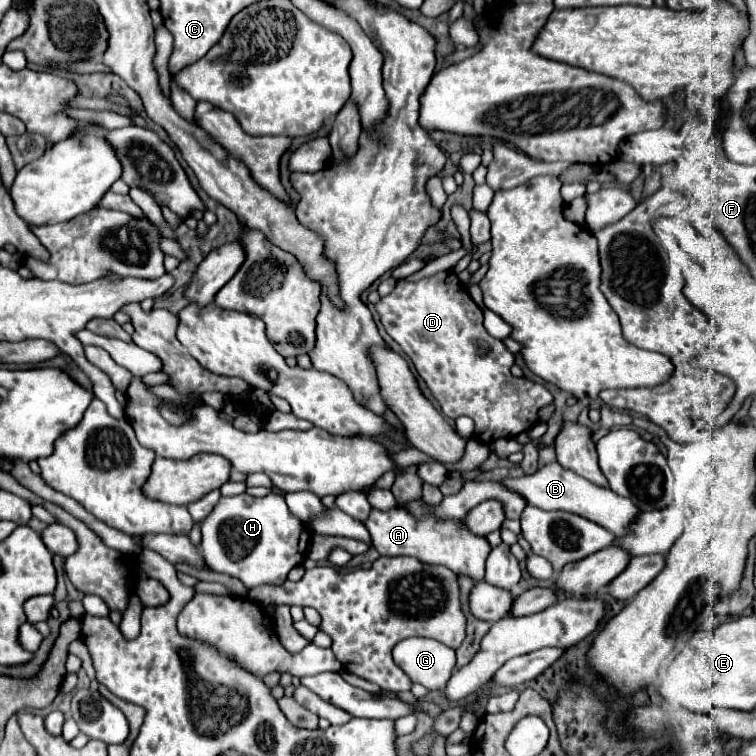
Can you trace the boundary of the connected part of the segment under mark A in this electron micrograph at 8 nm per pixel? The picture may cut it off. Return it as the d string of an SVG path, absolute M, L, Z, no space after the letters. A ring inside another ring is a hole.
M392 508L388 512L372 510L364 526L368 528L372 536L372 546L378 550L380 556L414 556L422 564L446 566L458 576L468 576L474 582L484 580L484 562L492 546L486 538L466 532L462 520L414 520L408 510Z

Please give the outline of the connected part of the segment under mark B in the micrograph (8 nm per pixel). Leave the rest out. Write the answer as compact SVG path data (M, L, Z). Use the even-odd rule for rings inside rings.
M548 464L530 476L506 478L506 480L502 480L502 484L510 492L520 494L526 500L526 504L530 504L530 506L536 506L542 510L564 510L564 512L578 514L586 520L592 520L592 522L608 528L616 536L622 536L622 532L626 532L630 520L634 520L638 516L638 508L630 500L614 494L610 488L598 488L596 484L582 480L578 474L562 468L560 464Z

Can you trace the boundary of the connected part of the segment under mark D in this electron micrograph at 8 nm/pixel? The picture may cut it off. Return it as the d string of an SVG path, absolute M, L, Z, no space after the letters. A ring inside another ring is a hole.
M440 272L432 278L418 282L398 280L392 294L384 296L376 310L386 332L400 344L404 354L412 360L418 374L424 378L432 396L438 400L442 412L448 418L470 416L476 422L476 438L480 442L494 442L498 438L514 438L520 432L530 430L538 422L538 410L552 402L552 394L544 384L516 378L510 368L514 364L514 354L506 346L492 338L482 326L482 310L474 306L474 300L468 294L468 288L458 280L454 272Z

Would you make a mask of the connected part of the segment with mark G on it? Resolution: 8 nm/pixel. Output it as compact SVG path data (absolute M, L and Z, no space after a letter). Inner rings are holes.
M406 638L392 650L394 662L410 676L412 682L418 682L430 690L442 688L446 680L452 676L452 670L456 668L456 654L446 644L432 640L432 638Z

